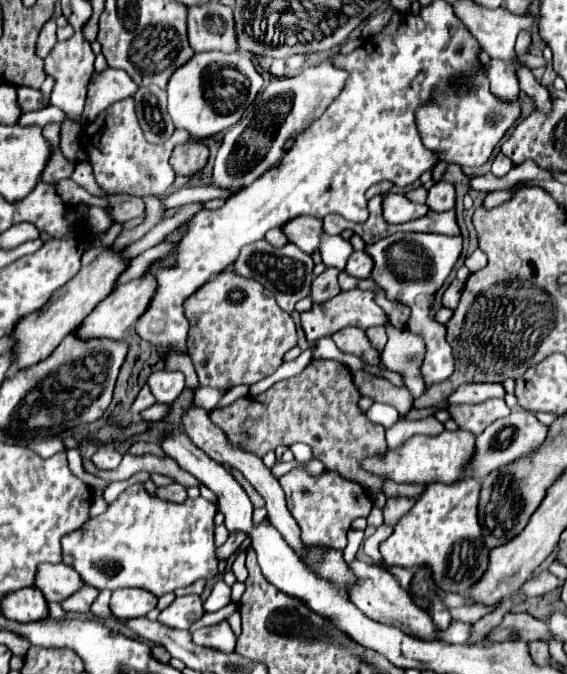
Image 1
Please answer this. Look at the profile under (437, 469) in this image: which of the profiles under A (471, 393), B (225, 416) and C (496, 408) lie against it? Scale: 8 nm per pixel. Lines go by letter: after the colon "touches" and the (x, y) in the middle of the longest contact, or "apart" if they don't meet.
A: apart
B: touches (372, 472)
C: touches (468, 431)

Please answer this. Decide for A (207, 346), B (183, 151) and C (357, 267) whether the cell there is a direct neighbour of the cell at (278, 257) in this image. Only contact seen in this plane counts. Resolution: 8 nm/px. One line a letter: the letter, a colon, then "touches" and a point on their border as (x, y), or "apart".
A: touches (265, 288)
B: apart
C: apart

